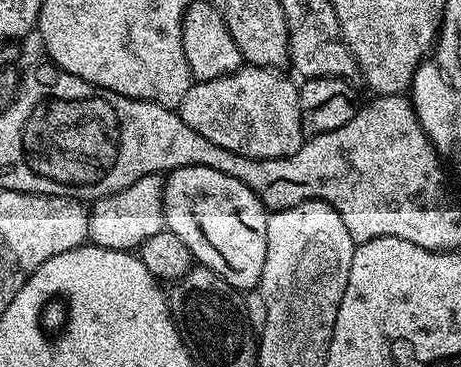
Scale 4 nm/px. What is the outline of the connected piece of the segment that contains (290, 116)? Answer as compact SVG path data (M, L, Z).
M244 66L233 74L201 80L192 83L189 94L179 104L177 109L180 116L201 138L209 138L217 146L225 146L225 150L233 150L233 154L241 154L254 160L272 160L297 154L301 150L305 133L301 126L301 106L299 105L299 90L296 81L282 76L282 71L273 68L252 68Z

